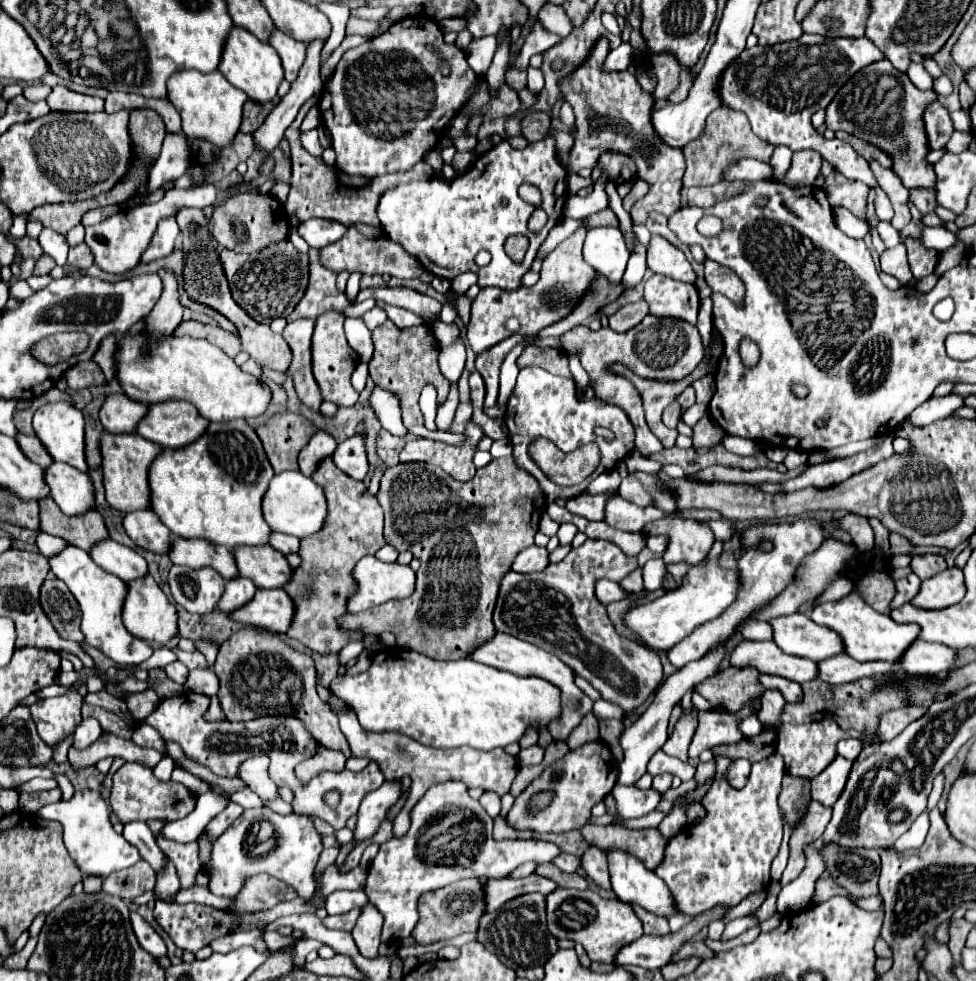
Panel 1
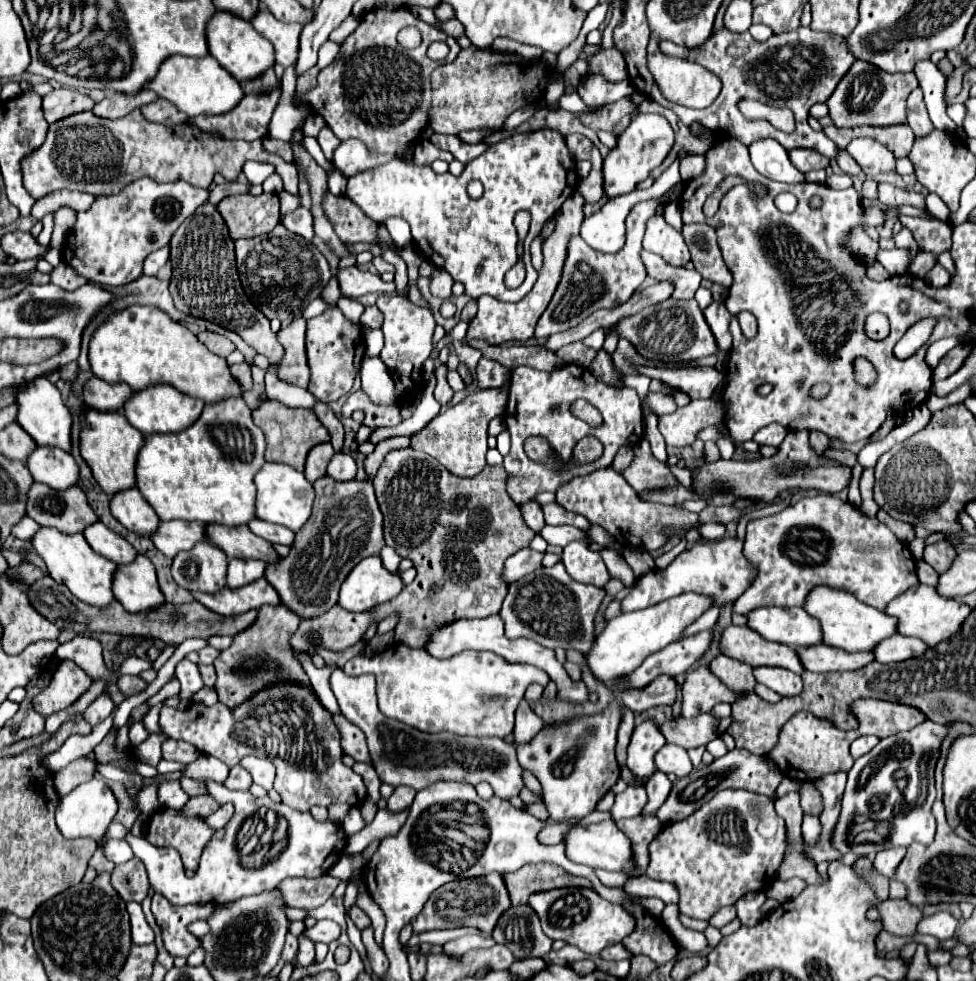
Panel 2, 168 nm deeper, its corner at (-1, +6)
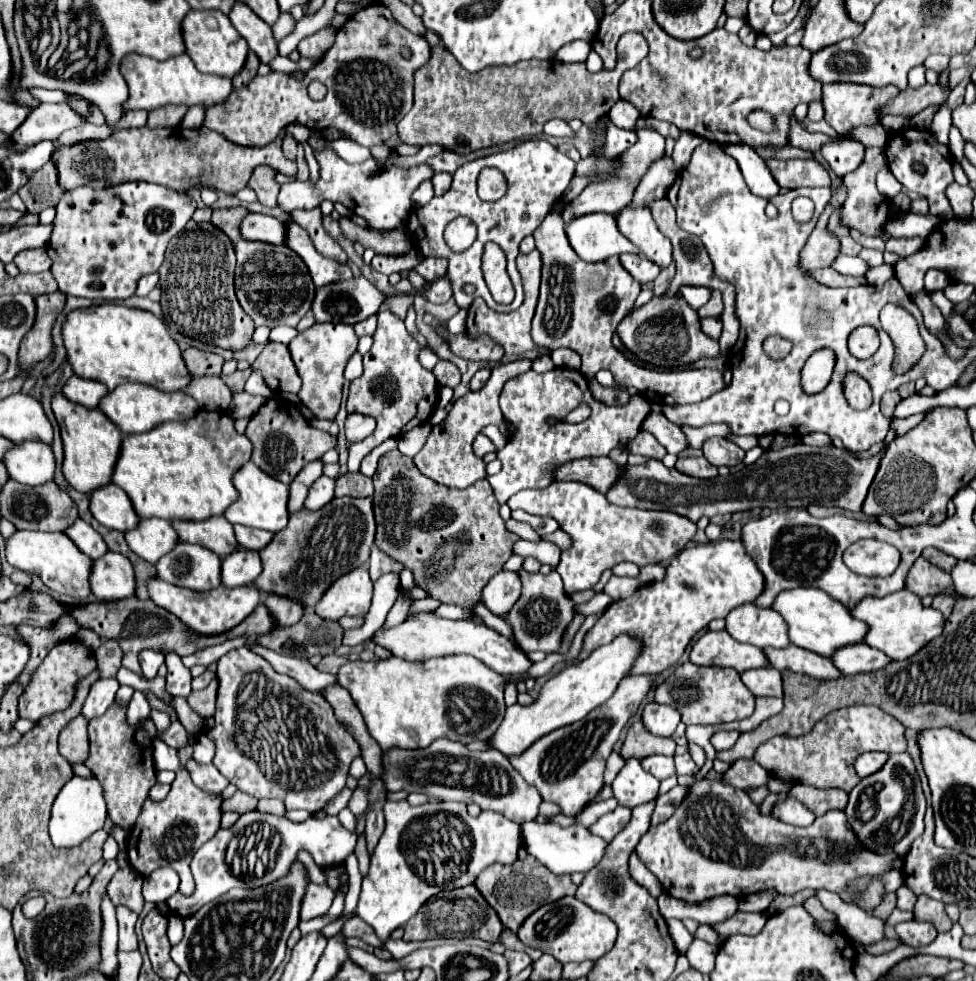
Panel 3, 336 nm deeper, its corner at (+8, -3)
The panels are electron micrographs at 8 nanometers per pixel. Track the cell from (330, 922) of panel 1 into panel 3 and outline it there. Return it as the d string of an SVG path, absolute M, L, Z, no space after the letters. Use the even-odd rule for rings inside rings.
M357 914L351 916L351 918L343 924L341 934L343 934L345 938L351 938L351 936L361 938L363 942L367 942L367 944L371 944L371 946L381 946L381 942L377 940L373 928L369 928L369 924L365 924Z

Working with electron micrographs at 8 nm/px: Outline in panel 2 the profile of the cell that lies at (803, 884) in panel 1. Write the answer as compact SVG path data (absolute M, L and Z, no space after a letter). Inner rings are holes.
M804 815L804 823L802 823L802 835L808 843L816 843L818 835L820 835L820 821L816 815Z

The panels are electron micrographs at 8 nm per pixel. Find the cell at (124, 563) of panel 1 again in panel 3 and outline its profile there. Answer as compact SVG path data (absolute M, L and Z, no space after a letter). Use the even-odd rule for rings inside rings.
M77 520L71 528L67 528L67 532L65 532L73 542L75 542L75 546L83 552L83 554L87 554L91 560L97 560L97 558L101 558L101 556L105 556L105 552L109 550L107 548L107 544L105 544L105 540L101 538L101 534L97 532L97 530L93 530L87 522L83 522L83 520Z

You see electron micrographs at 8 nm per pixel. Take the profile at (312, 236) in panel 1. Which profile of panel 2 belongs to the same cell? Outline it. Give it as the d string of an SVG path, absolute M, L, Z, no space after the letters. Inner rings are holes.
M298 207L292 213L280 215L280 225L284 225L290 233L296 233L300 237L304 237L306 241L310 241L314 237L314 221L312 221L312 213L304 207Z

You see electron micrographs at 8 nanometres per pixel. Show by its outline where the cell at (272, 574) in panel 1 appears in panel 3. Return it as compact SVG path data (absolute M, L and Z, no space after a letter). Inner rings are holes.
M223 516L203 520L199 524L191 524L191 522L185 522L185 520L175 520L173 528L177 530L181 542L205 546L211 552L215 552L217 556L229 556L229 554L239 550L233 526Z

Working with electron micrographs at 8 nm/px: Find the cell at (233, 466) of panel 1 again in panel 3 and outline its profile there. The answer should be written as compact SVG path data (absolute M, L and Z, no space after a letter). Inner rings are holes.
M199 410L193 420L165 422L141 436L125 436L121 444L121 456L115 464L113 484L123 488L133 502L139 518L163 518L163 520L209 520L211 516L223 516L225 510L237 500L239 492L233 486L233 474L245 462L251 460L253 444L245 434L235 430L235 420L227 412Z

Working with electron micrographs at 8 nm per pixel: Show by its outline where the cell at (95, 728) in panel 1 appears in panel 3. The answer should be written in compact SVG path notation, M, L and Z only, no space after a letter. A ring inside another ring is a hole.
M107 678L107 680L97 680L91 686L91 692L83 704L83 716L87 720L103 716L107 712L107 708L113 704L115 692L119 688L119 682L115 678Z

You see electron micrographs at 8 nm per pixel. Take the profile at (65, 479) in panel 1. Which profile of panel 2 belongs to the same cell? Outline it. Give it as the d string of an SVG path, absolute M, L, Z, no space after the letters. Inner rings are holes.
M36 447L26 465L38 483L46 483L58 491L74 485L78 481L78 465L74 457L58 447Z

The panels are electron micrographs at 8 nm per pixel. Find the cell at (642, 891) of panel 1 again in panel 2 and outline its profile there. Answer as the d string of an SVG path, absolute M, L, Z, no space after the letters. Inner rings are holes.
M612 819L608 821L600 821L594 825L578 825L572 827L566 835L564 835L564 845L566 845L566 857L574 863L580 865L588 865L592 869L600 867L606 871L624 871L630 873L634 863L632 863L632 847L630 847L630 839L616 827L616 823Z

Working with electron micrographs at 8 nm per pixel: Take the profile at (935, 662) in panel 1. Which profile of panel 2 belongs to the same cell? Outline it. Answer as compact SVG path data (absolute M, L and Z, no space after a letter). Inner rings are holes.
M894 633L892 637L880 641L872 649L872 653L878 663L898 663L898 661L906 661L906 659L922 655L924 649L926 649L926 643L922 643L920 639Z

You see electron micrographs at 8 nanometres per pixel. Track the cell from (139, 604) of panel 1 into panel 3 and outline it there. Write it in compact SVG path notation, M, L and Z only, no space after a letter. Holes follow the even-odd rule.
M107 552L93 564L91 572L91 592L97 600L113 602L127 600L135 596L135 570L127 556L117 552Z

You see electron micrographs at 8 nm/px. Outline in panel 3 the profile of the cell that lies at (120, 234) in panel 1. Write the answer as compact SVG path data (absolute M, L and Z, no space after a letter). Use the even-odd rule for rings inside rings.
M127 182L103 190L83 186L65 192L57 204L53 236L47 246L59 290L71 296L83 296L93 300L125 300L133 296L139 278L159 270L169 240L185 228L195 210L197 204L191 196L151 182Z

